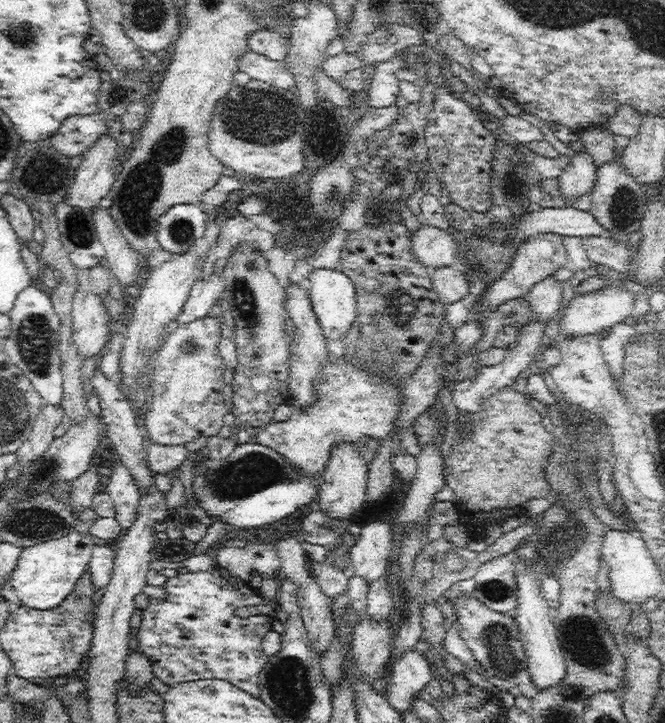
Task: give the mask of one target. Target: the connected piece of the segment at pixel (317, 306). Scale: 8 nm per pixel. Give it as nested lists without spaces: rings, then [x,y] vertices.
[[[314,268],[310,272],[309,279],[312,283],[308,291],[309,300],[312,302],[312,310],[320,323],[324,338],[338,340],[357,320],[356,288],[350,278],[339,269]]]

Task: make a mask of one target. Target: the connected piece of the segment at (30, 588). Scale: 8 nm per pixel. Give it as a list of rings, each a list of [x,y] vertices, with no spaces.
[[[91,507],[77,515],[78,518],[68,534],[24,547],[20,552],[10,584],[21,604],[38,610],[50,610],[58,606],[72,592],[76,581],[82,578],[86,568],[89,568],[95,545],[90,530],[98,516]]]

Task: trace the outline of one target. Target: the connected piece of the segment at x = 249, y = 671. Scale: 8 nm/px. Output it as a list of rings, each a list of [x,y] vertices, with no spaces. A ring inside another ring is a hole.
[[[219,565],[208,571],[178,573],[168,578],[163,588],[166,589],[167,597],[163,600],[149,597],[148,606],[141,610],[141,625],[134,641],[137,644],[135,650],[148,657],[154,676],[169,686],[204,679],[225,680],[244,690],[244,693],[260,698],[260,673],[269,659],[263,651],[262,639],[267,632],[272,631],[274,617],[270,614],[254,614],[247,618],[236,616],[238,608],[263,604],[260,591],[249,580],[232,576],[229,570]]]

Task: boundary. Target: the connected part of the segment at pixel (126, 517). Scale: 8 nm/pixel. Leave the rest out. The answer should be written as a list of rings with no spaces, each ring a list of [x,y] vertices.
[[[113,459],[107,493],[115,505],[115,517],[122,528],[130,528],[140,501],[140,491],[132,473],[122,466],[122,462]]]

